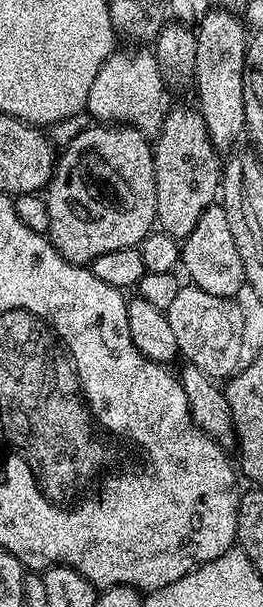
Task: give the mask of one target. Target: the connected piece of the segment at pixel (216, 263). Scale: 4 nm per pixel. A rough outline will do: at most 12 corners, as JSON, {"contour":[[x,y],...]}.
{"contour":[[221,204],[181,242],[188,281],[237,298],[245,269]]}

